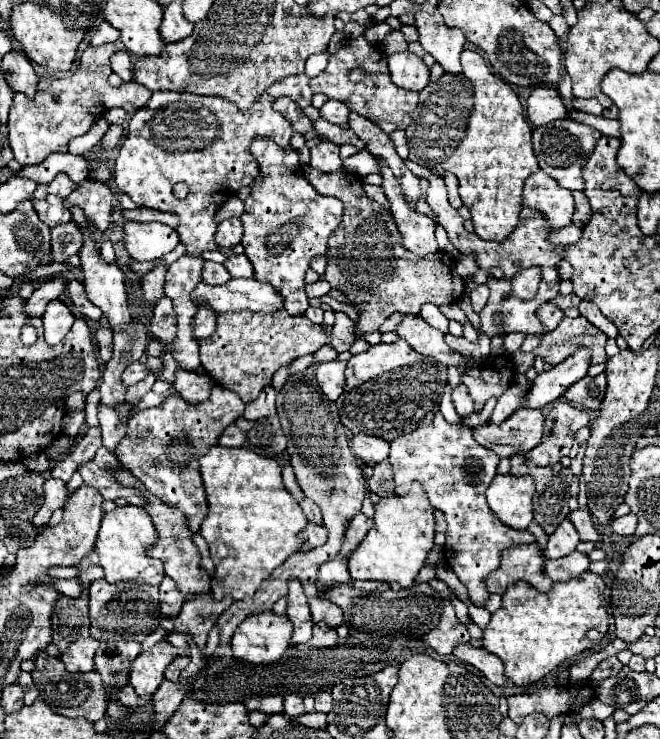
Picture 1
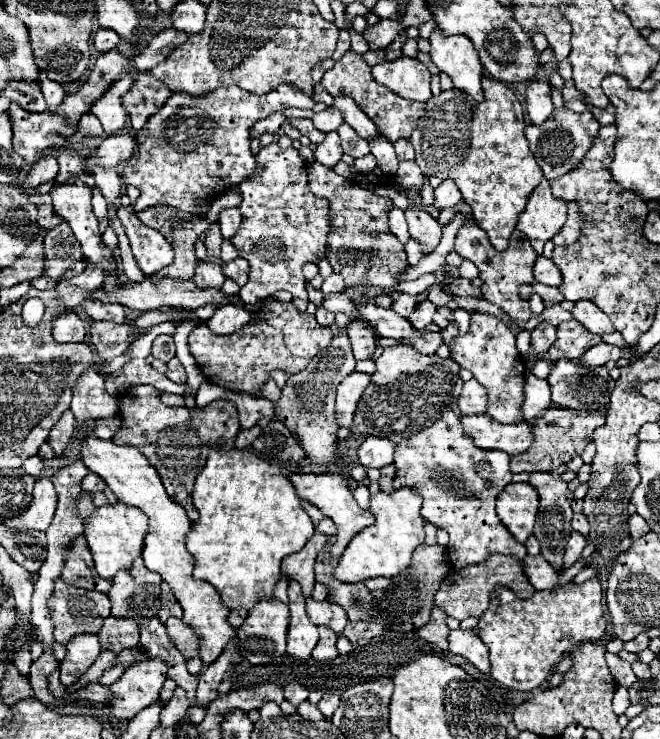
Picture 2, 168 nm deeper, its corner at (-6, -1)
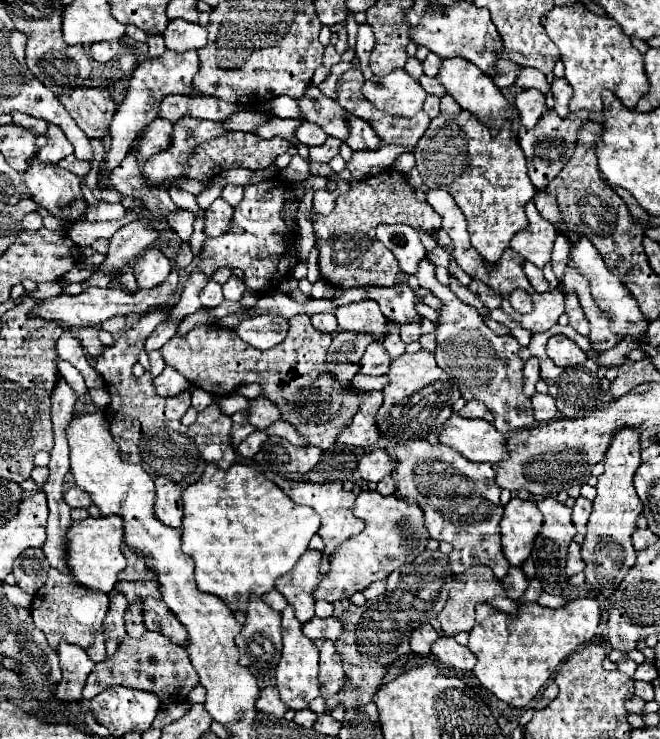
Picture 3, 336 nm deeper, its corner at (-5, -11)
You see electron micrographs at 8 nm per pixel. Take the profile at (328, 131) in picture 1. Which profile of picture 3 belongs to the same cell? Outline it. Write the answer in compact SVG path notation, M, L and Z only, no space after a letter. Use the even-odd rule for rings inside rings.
M271 117L269 121L263 121L253 133L259 135L261 139L269 139L269 137L285 137L287 141L291 141L293 145L297 145L297 141L293 139L295 129L301 125L299 119L279 119L279 117Z

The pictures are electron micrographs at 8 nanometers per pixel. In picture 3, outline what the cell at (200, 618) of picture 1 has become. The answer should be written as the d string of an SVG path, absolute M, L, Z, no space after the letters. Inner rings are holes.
M145 631L141 639L123 639L117 651L107 657L103 663L97 663L87 677L83 687L83 699L93 699L101 691L113 685L123 685L141 691L153 691L163 705L167 703L183 703L193 687L199 685L197 671L191 667L191 661L185 659L185 649L175 645L171 639L165 639L159 633Z

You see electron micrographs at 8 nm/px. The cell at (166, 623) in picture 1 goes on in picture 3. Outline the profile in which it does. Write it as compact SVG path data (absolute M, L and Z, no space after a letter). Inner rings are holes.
M147 597L141 601L141 611L143 611L143 625L149 631L157 631L167 639L173 639L173 643L187 647L187 631L183 631L179 619L175 619L175 615L165 607L163 601Z

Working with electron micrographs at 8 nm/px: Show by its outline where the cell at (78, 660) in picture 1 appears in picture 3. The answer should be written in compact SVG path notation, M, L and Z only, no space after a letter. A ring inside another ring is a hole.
M59 643L59 645L61 647L57 649L57 655L59 655L59 667L63 671L63 679L57 685L55 697L67 703L79 701L85 679L95 663L87 657L87 653L81 647L75 647L71 643Z

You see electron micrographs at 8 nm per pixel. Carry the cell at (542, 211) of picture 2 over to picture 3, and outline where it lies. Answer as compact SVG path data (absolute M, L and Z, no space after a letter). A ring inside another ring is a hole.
M533 201L527 203L525 211L527 211L527 219L529 219L529 229L519 231L511 239L511 249L515 249L519 255L523 255L525 261L531 261L535 267L543 269L551 261L551 251L553 251L557 233L551 227L551 223L547 223L539 215Z

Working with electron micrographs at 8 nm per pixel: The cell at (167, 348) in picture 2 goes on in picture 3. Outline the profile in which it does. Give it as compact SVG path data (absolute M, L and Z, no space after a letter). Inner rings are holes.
M151 351L151 353L149 353L149 373L151 373L153 377L157 377L163 369L165 369L165 361L163 361L161 353L159 353L159 351Z

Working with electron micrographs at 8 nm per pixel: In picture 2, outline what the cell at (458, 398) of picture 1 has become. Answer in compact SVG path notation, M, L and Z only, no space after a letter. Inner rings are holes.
M476 379L466 381L464 387L462 387L462 393L458 397L460 411L464 415L478 415L478 413L486 411L486 403L488 403L486 389Z

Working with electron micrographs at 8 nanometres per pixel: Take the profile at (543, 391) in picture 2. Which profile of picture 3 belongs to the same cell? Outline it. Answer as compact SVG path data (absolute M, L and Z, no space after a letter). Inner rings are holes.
M537 393L531 401L533 401L533 409L535 409L535 419L539 423L551 421L557 417L557 405L555 405L555 399L551 395Z

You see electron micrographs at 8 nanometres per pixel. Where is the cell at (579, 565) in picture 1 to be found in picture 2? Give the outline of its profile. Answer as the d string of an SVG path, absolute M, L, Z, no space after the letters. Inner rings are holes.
M542 555L524 557L524 571L536 591L546 591L546 589L558 587L560 571L554 569Z

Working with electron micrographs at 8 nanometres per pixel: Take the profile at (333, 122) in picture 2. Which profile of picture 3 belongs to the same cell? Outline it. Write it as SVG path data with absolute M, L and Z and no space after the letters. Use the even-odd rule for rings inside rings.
M303 121L297 131L295 131L295 139L307 147L315 147L315 145L323 145L327 139L327 133L321 131L321 127L315 127L313 123Z

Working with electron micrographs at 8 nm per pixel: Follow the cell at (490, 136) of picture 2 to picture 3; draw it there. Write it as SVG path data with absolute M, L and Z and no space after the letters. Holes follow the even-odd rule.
M468 111L458 112L457 115L439 113L439 117L431 119L429 129L425 131L423 139L417 143L415 151L417 169L421 173L421 179L427 187L443 187L449 191L463 211L467 219L467 229L471 235L471 245L479 251L483 259L489 263L497 263L503 255L503 251L509 247L511 237L517 231L527 229L527 217L525 217L525 205L533 199L535 187L527 175L527 163L525 155L515 139L511 139L511 131L505 125L497 137L491 137L491 131L481 121L473 119Z

